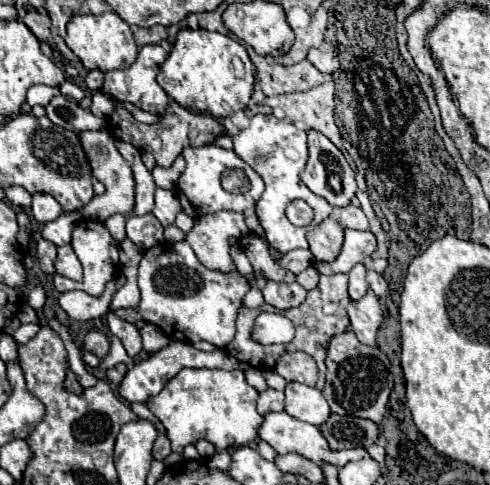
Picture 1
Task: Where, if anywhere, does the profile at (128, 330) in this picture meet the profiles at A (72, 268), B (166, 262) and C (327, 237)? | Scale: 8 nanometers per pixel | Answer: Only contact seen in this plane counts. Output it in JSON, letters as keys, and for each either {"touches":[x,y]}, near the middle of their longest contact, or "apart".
{"A":"apart","B":{"touches":[122,318]},"C":"apart"}

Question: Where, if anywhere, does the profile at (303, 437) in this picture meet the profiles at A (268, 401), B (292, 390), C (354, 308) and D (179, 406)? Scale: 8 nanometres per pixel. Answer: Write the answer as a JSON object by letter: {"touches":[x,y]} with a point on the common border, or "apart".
{"A":{"touches":[273,412]},"B":{"touches":[300,419]},"C":"apart","D":{"touches":[259,427]}}

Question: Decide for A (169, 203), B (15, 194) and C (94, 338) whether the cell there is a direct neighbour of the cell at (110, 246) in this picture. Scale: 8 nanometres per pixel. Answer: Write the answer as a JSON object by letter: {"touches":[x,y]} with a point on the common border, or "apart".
{"A":"apart","B":"apart","C":"apart"}

